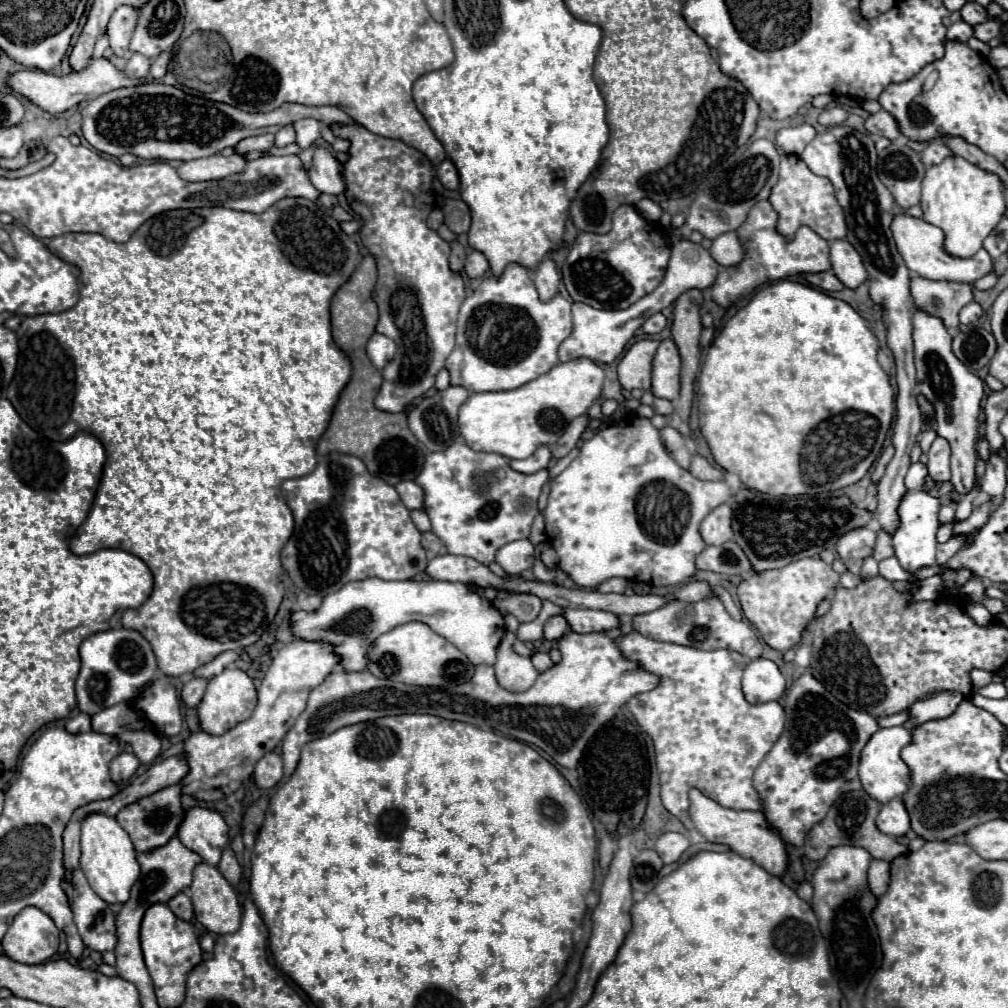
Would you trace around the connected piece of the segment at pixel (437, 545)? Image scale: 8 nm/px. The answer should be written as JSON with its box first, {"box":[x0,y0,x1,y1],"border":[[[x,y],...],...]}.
{"box":[422,533,446,559],"border":[[[422,533],[422,547],[426,549],[428,559],[446,553],[446,547],[442,545],[442,541],[434,533]]]}

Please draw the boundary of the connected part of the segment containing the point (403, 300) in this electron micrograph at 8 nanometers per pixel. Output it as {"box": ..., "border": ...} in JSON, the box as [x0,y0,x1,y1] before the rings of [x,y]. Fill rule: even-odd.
{"box":[331,125,462,413],"border":[[[332,125],[331,130],[334,131],[334,135],[348,137],[352,141],[352,147],[348,151],[350,159],[344,163],[346,197],[354,213],[362,219],[360,239],[378,265],[378,281],[372,291],[372,299],[380,309],[380,321],[376,331],[390,337],[396,343],[394,359],[386,365],[386,369],[382,369],[384,381],[374,399],[374,407],[388,413],[400,413],[412,399],[434,387],[438,371],[444,367],[446,357],[454,349],[456,317],[462,305],[462,275],[452,271],[448,265],[450,245],[426,225],[428,213],[434,209],[436,203],[432,193],[432,179],[436,175],[436,169],[428,165],[428,159],[420,151],[408,147],[406,143],[374,135],[362,125]]]}

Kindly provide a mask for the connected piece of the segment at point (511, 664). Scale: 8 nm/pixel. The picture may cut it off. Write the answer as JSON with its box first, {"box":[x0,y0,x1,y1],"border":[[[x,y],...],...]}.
{"box":[494,633,538,691],"border":[[[506,633],[498,647],[498,659],[494,663],[496,679],[506,691],[526,691],[536,681],[538,671],[528,657],[512,651],[512,643],[514,635]]]}

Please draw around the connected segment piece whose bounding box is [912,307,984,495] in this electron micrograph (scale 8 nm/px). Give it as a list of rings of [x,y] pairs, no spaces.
[[[914,307],[912,311],[914,325],[914,365],[918,373],[918,391],[934,405],[936,409],[936,431],[940,437],[946,437],[952,447],[952,479],[954,489],[964,495],[974,487],[974,465],[976,465],[976,437],[978,437],[978,413],[980,401],[984,397],[984,383],[970,371],[952,351],[952,337],[944,327],[940,317],[926,313],[924,309]]]

